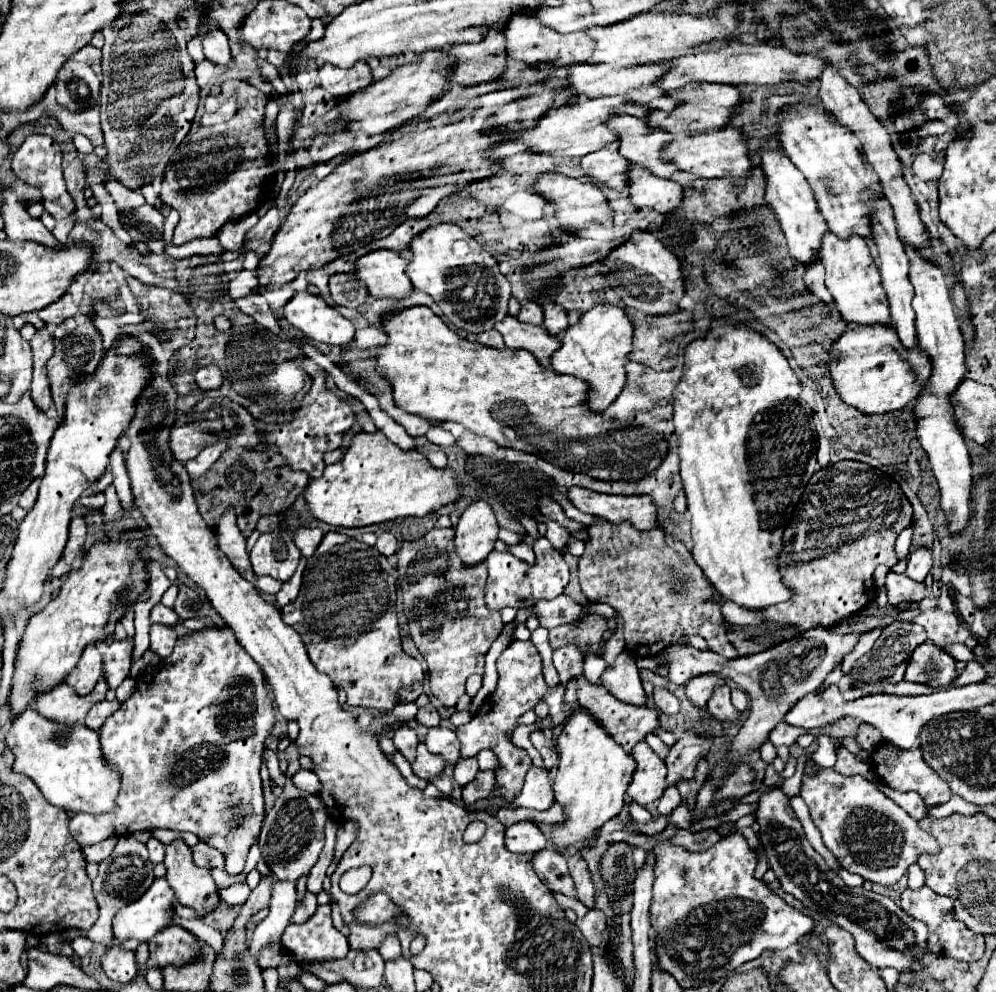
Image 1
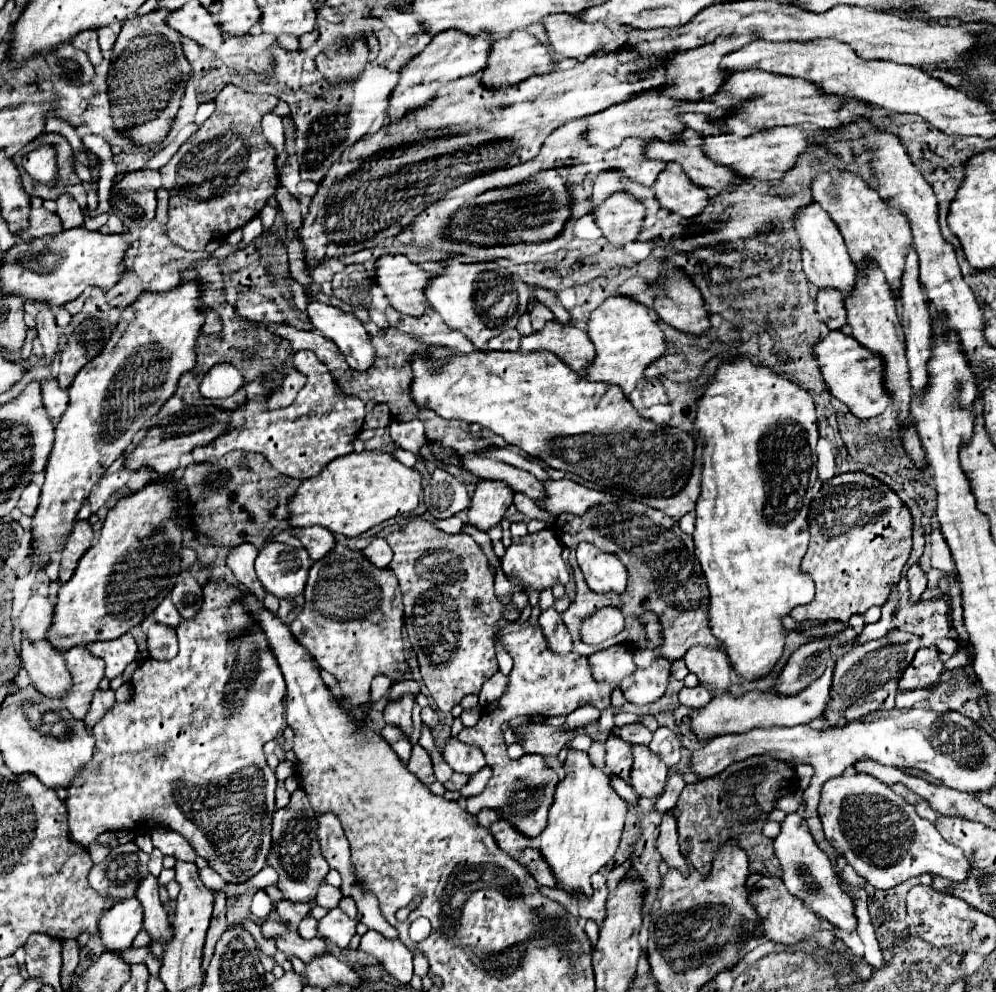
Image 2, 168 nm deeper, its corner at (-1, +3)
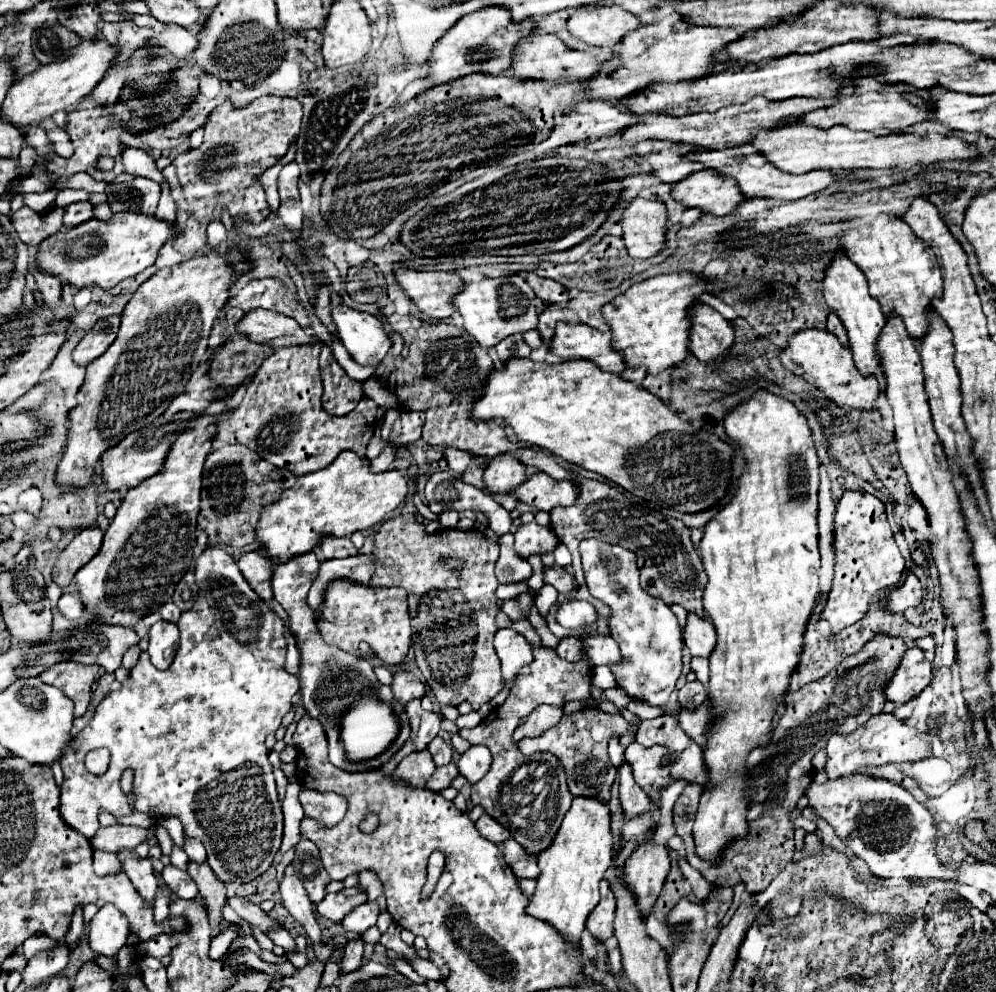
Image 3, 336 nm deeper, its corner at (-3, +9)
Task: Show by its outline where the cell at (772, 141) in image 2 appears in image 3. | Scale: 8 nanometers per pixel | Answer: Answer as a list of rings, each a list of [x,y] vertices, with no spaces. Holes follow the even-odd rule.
[[[791,125],[775,131],[761,131],[753,139],[753,145],[763,151],[765,159],[769,159],[775,167],[785,173],[807,173],[813,169],[833,169],[833,171],[851,171],[851,169],[893,169],[909,171],[915,165],[931,165],[939,161],[969,161],[977,159],[979,151],[975,143],[967,143],[963,139],[943,135],[943,133],[927,133],[927,135],[907,135],[907,133],[889,133],[875,135],[869,131],[853,131],[843,125],[835,125],[829,129],[819,129],[813,125]]]

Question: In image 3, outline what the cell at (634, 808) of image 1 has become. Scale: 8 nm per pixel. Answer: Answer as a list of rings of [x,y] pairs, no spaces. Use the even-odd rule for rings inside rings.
[[[613,735],[611,739],[609,739],[609,757],[611,757],[611,763],[615,765],[615,767],[619,767],[621,763],[623,763],[623,747],[621,747],[621,743],[619,743],[619,735]]]

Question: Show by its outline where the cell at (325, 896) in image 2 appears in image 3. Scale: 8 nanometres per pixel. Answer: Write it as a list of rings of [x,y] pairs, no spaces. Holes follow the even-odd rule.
[[[343,889],[339,893],[329,893],[321,903],[317,903],[317,911],[335,923],[341,923],[341,919],[347,915],[347,911],[353,911],[353,907],[367,903],[365,891],[361,889]]]

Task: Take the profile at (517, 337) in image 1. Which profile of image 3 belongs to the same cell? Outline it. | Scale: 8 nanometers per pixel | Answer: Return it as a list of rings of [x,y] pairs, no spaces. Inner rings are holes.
[[[557,323],[545,361],[565,363],[569,359],[593,361],[597,367],[609,373],[623,373],[627,369],[621,353],[613,351],[609,331],[601,333],[583,323]]]

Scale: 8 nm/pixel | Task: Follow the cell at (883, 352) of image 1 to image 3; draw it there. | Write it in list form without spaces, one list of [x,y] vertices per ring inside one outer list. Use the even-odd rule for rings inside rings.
[[[803,329],[789,337],[787,345],[779,353],[783,359],[791,361],[799,367],[799,377],[809,381],[815,389],[823,391],[827,399],[831,399],[837,407],[851,409],[871,409],[873,401],[879,397],[879,383],[873,377],[863,377],[851,357],[851,351],[839,343],[839,339],[821,329]]]

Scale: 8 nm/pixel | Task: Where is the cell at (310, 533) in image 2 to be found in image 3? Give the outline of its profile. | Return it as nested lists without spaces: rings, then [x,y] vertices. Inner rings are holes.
[[[325,537],[323,543],[319,545],[319,551],[323,553],[325,559],[333,559],[333,557],[351,557],[357,555],[359,551],[355,549],[355,545],[349,541],[349,537]]]

